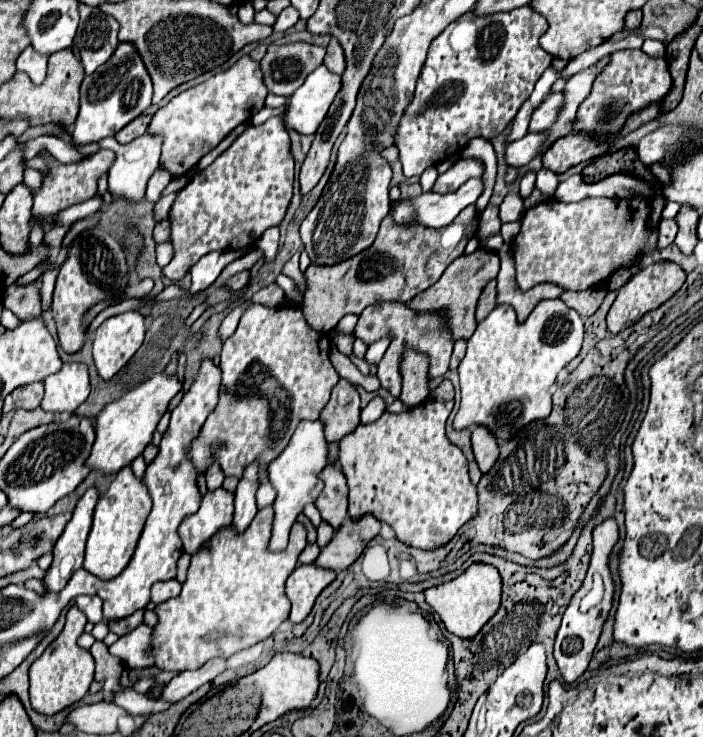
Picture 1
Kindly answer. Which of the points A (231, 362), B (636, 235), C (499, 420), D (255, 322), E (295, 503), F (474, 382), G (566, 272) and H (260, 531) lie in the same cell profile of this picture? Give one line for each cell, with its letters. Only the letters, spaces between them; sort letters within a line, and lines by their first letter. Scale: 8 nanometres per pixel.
A D
B G
C F
E
H

